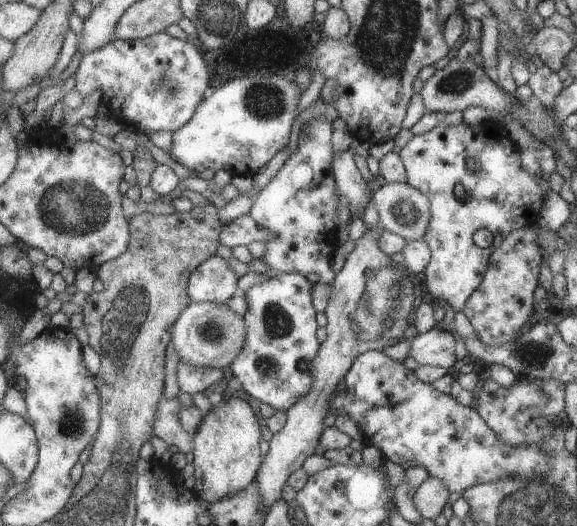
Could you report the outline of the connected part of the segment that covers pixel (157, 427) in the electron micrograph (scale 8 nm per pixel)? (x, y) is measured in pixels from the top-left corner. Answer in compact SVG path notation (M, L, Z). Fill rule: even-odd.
M174 396L174 398L160 397L160 402L156 404L152 428L155 436L166 444L175 446L178 452L187 454L192 451L190 446L192 437L178 424L180 406L177 396Z

